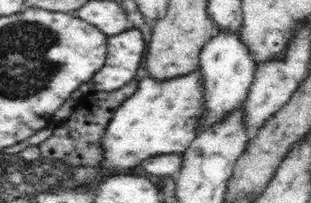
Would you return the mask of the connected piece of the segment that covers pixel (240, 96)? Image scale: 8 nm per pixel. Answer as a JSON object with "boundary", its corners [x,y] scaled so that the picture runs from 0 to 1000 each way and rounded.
{"boundary":[[[701,143],[698,167],[659,207],[656,241],[646,246],[640,335],[659,399],[659,532],[666,542],[659,581],[646,591],[653,645],[717,596],[730,562],[759,552],[762,532],[778,532],[775,517],[788,507],[814,419],[830,325],[772,182],[772,143],[759,158]]]}

